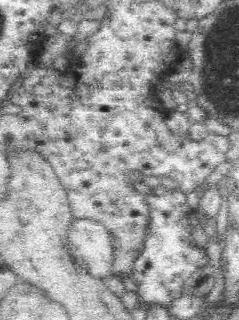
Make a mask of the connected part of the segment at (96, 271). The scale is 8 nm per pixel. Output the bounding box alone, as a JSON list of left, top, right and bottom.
[67,219,113,276]

